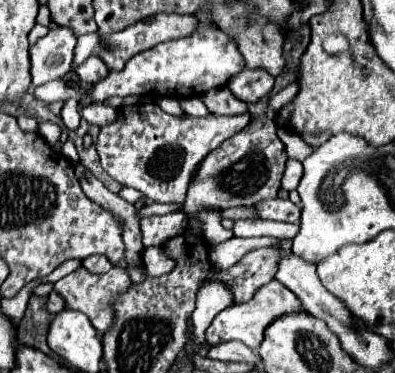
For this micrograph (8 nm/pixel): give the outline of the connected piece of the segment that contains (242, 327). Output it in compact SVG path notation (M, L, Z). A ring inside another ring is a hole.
M273 279L271 283L263 285L249 303L239 303L239 305L231 305L227 307L225 311L221 311L213 323L209 325L209 329L205 331L205 339L207 343L223 343L223 341L229 341L229 339L239 339L243 341L247 347L251 349L257 349L263 341L263 331L265 327L279 315L285 315L285 313L291 313L291 311L301 311L301 303L299 299L287 289L283 287L277 279Z

